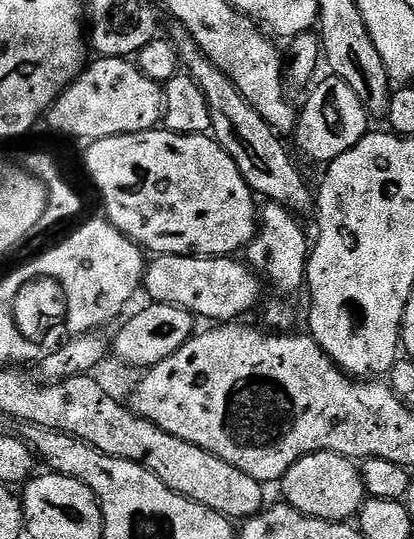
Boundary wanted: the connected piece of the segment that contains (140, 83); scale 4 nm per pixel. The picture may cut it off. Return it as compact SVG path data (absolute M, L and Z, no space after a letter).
M98 57L83 70L82 74L63 91L62 96L51 105L48 112L50 127L62 135L71 135L74 139L106 139L109 135L127 135L141 131L155 130L164 119L164 87L152 81L138 68L137 62L129 58L108 59Z

